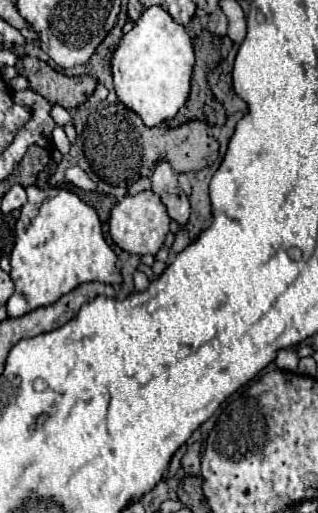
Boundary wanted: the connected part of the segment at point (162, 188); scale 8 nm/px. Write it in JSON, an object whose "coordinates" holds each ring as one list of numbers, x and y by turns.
{"coordinates":[[162,161,162,163,156,165,154,175,150,177,150,181,152,181,152,191,166,205,168,215,178,225,186,225,188,215,190,215,190,203,188,203,188,197,184,195,184,191,180,189,178,177,172,171,172,167,168,165,168,161]]}

